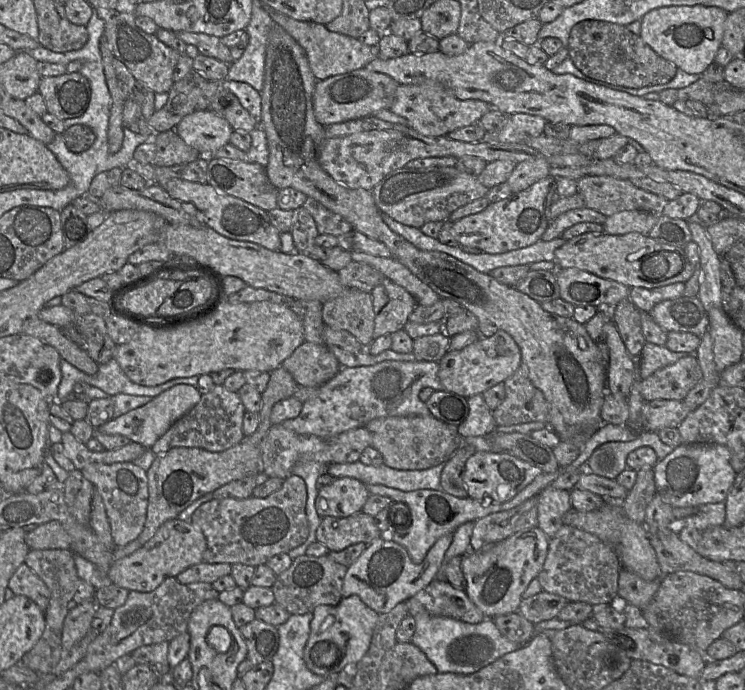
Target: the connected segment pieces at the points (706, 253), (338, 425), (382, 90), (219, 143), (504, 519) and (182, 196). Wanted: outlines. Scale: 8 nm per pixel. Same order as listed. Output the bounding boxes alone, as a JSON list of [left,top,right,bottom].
[[688,221,722,312],[282,360,444,438],[313,68,399,126],[174,109,234,156],[470,495,538,551],[131,162,280,251]]

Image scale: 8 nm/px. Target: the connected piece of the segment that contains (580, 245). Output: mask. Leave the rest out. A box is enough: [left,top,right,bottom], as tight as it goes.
[554,232,693,289]

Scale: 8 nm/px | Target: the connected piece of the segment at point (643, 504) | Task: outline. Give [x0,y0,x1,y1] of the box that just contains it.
[621,466,656,524]

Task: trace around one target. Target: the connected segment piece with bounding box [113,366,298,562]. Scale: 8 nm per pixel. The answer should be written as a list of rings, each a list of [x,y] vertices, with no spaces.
[[[282,366],[270,372],[267,388],[262,393],[262,408],[259,411],[259,426],[241,443],[222,452],[210,452],[194,447],[172,448],[156,455],[148,469],[149,504],[147,519],[142,533],[134,541],[113,551],[113,562],[124,558],[144,546],[168,520],[177,519],[179,514],[198,498],[213,493],[219,487],[248,475],[262,471],[261,443],[271,427],[270,415],[273,406],[294,395],[298,384]]]

